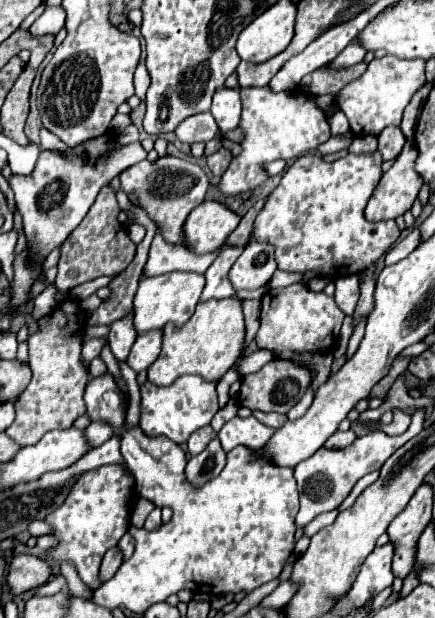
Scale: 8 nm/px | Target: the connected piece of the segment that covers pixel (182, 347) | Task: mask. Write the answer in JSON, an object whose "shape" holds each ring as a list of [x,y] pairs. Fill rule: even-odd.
{"shape":[[[225,298],[197,304],[195,314],[183,328],[163,328],[163,348],[159,358],[149,366],[147,380],[155,386],[169,386],[183,374],[197,374],[203,380],[215,382],[227,372],[227,368],[231,368],[231,364],[239,356],[243,338],[245,324],[241,314],[241,300]]]}

